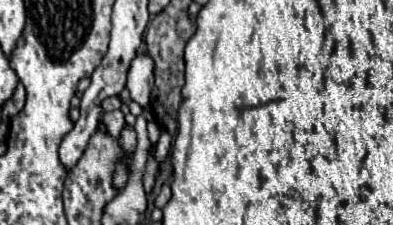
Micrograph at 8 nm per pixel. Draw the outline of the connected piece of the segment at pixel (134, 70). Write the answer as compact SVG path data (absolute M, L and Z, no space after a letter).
M137 53L135 59L129 65L127 73L127 87L131 93L131 99L137 101L141 107L149 105L151 97L151 85L153 85L153 59L149 53Z

